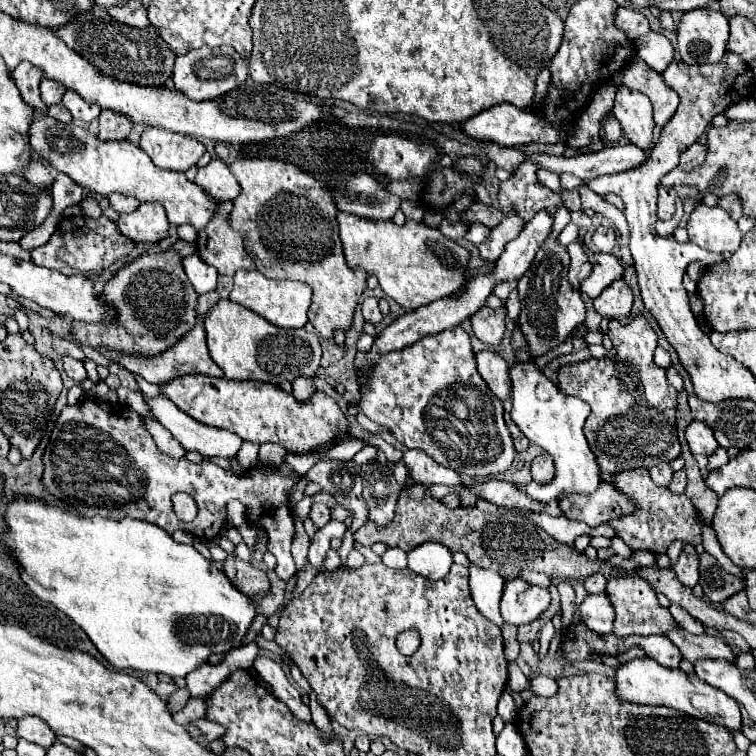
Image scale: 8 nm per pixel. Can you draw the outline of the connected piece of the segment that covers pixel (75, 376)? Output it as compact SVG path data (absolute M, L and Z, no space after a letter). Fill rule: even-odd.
M63 358L63 362L65 362L65 372L67 372L67 376L69 376L77 386L81 386L81 382L87 380L83 362L79 362L79 360L75 360L75 358Z

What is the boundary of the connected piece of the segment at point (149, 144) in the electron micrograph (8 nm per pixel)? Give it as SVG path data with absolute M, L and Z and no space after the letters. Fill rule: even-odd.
M155 128L143 132L139 148L147 150L147 156L157 168L173 172L187 172L205 154L205 146L191 136Z

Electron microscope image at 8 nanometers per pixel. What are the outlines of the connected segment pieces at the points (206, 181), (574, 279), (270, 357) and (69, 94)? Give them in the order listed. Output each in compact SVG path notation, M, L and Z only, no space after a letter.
M215 158L207 166L199 168L195 182L211 198L221 200L221 202L235 200L239 196L239 192L241 192L241 186L237 184L237 180L235 180L235 176L229 170L229 166L223 160L219 160L219 158Z
M573 242L567 246L569 256L571 256L571 264L569 264L569 284L579 290L579 284L583 278L587 278L591 274L591 264L587 260L587 254L583 252L583 248Z
M229 298L219 300L203 316L203 324L211 360L225 372L227 380L261 380L279 386L285 380L293 382L297 376L313 376L319 368L321 344L317 334L305 328L277 328Z
M67 90L63 94L63 104L65 108L71 112L73 120L81 122L81 124L89 124L99 116L99 106L91 104L91 102L83 102L83 98L79 98L77 94L73 94L73 90Z

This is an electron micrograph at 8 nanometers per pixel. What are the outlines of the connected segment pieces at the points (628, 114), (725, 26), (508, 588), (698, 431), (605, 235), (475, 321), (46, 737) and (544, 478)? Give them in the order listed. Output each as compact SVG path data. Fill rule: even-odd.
M617 86L613 116L623 126L625 136L639 148L651 146L653 136L653 108L651 100L645 94L629 90L627 86Z
M697 8L683 14L679 28L679 54L687 64L719 62L727 52L729 40L729 20L709 8Z
M519 578L505 584L501 598L501 616L507 624L523 626L537 620L549 606L551 596L547 588L531 586Z
M693 420L689 424L689 428L685 430L685 438L689 442L689 448L691 448L693 456L697 456L697 454L711 456L719 447L715 436L713 436L713 430L707 424L697 422L697 420Z
M597 228L593 234L593 242L599 252L613 252L615 250L615 232L611 228Z
M483 306L475 316L471 316L473 332L481 342L487 344L501 344L503 334L505 334L505 318L507 318L507 308L487 308Z
M27 716L27 718L21 718L17 720L17 734L19 738L25 738L29 742L35 742L39 746L43 746L45 750L57 742L57 736L55 732L41 722L41 718L35 718L35 716Z
M541 454L531 462L531 476L535 482L541 482L541 484L549 482L553 474L555 474L555 468L549 454Z

